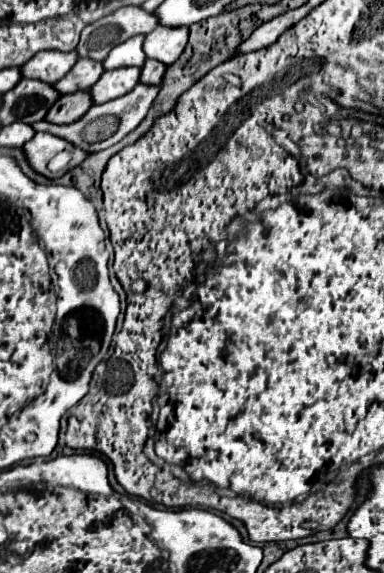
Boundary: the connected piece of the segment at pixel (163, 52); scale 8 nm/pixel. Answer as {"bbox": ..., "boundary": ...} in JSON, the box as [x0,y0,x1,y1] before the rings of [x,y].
{"bbox":[144,27,190,65],"boundary":[[[156,27],[154,31],[150,31],[146,35],[144,53],[150,59],[172,65],[182,55],[182,49],[186,47],[188,35],[190,35],[188,27],[180,27],[180,29]]]}

